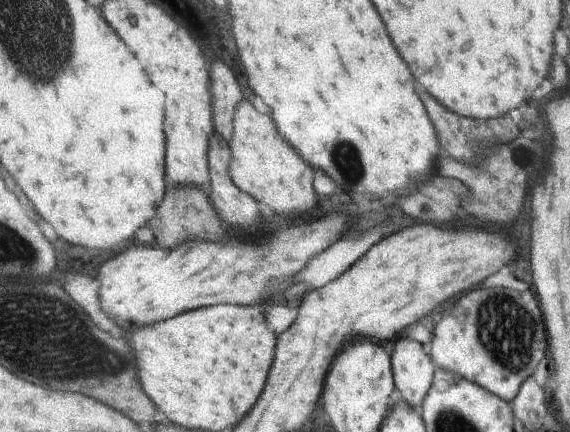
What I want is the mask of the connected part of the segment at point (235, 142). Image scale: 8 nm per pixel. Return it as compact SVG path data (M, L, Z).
M243 100L235 113L234 135L231 139L231 166L230 174L234 184L242 192L254 197L255 200L263 202L269 211L273 211L281 216L303 216L317 204L317 196L313 190L313 172L306 160L293 148L283 136L279 136L278 128L267 114L259 114L247 100Z

